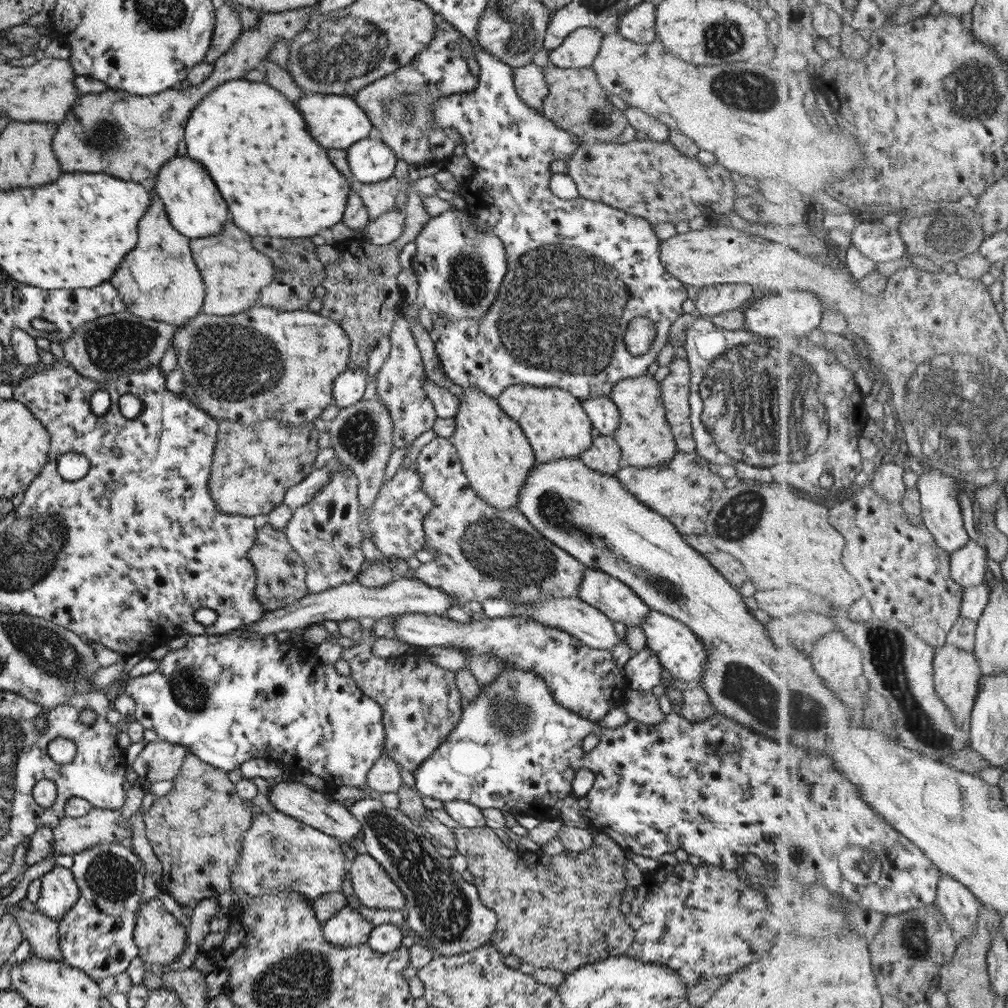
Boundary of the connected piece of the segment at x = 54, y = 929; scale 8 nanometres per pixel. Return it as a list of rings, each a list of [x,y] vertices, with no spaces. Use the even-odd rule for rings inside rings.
[[[25,908],[15,909],[14,921],[21,931],[22,938],[28,940],[31,947],[30,953],[43,960],[61,960],[59,951],[58,925],[53,919],[41,913],[25,911]]]

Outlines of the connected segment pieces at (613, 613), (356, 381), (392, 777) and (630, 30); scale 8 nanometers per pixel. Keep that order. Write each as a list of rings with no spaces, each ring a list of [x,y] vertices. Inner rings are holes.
[[[597,569],[583,571],[577,597],[599,610],[609,621],[626,627],[639,627],[650,612],[626,584]]]
[[[367,368],[347,369],[333,380],[332,402],[338,409],[349,407],[362,399],[367,380]]]
[[[383,752],[365,775],[366,789],[370,788],[379,793],[396,792],[402,783],[397,766],[398,764]]]
[[[641,2],[620,16],[617,33],[627,40],[647,44],[655,40],[654,10],[649,2]]]

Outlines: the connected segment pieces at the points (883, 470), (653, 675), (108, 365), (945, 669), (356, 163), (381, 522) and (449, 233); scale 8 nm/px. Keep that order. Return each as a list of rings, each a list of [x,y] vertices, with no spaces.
[[[904,464],[881,465],[874,472],[871,487],[891,502],[903,502],[907,494],[907,488],[903,482],[906,469]]]
[[[648,648],[630,655],[628,661],[623,665],[622,676],[626,676],[625,680],[629,683],[631,690],[648,692],[658,684],[662,666],[657,657]]]
[[[129,311],[118,312],[117,314],[106,314],[91,322],[82,324],[67,341],[61,345],[64,360],[79,373],[81,377],[87,377],[95,382],[106,382],[117,380],[119,377],[127,376],[129,373],[143,371],[149,365],[157,365],[167,348],[167,342],[172,339],[177,327],[169,323],[155,322],[139,318]]]
[[[946,642],[943,646],[936,646],[933,656],[933,680],[935,680],[938,695],[952,710],[960,727],[969,730],[972,720],[972,712],[978,699],[980,682],[983,671],[980,667],[978,656],[971,650],[961,649]]]
[[[367,137],[355,142],[345,151],[353,178],[363,184],[378,183],[393,174],[397,158],[381,140]]]
[[[401,461],[401,465],[389,481],[381,480],[370,508],[366,512],[360,512],[359,509],[358,527],[363,538],[369,538],[382,554],[388,554],[392,559],[399,557],[406,560],[414,556],[417,550],[425,548],[422,518],[429,512],[431,502],[423,494],[421,479],[419,479],[415,463],[405,470],[402,470],[403,464]]]
[[[449,209],[430,219],[414,238],[416,251],[410,267],[417,276],[417,296],[430,314],[446,316],[449,321],[460,318],[479,320],[498,295],[506,273],[503,243],[491,233],[482,231],[466,209]]]

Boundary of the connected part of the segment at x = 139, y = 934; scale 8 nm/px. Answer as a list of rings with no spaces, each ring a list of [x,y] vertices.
[[[157,896],[147,900],[147,903],[139,902],[132,935],[133,943],[138,949],[138,957],[143,960],[147,967],[152,968],[169,965],[173,961],[179,960],[186,942],[184,928],[177,923],[171,913],[163,909]]]

